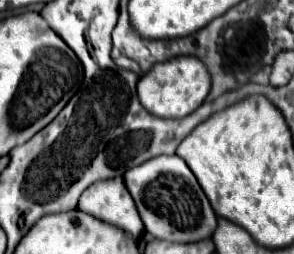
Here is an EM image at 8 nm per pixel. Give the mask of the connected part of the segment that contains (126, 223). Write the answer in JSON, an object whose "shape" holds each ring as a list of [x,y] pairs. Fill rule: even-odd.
{"shape":[[[122,177],[90,185],[82,193],[78,209],[88,215],[94,215],[96,219],[102,219],[104,223],[124,229],[134,237],[140,237],[144,233],[142,219],[136,211],[136,205],[132,203],[128,189],[124,187]]]}

